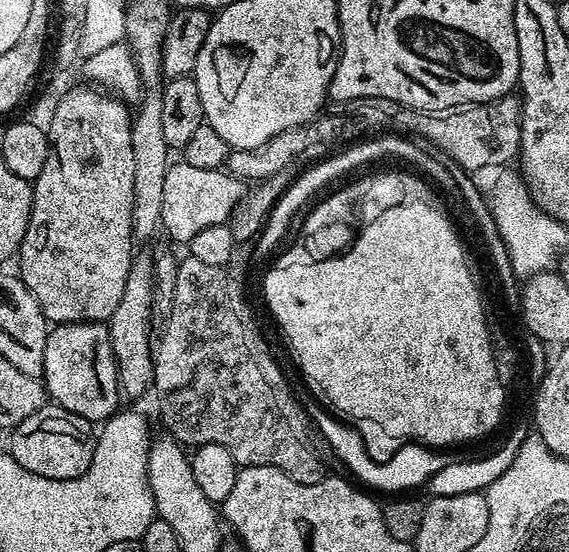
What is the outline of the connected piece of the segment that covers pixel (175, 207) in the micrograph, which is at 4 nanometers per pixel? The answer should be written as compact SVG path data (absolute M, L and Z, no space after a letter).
M185 163L171 164L164 175L161 228L166 228L172 240L188 243L200 231L204 231L204 227L227 224L243 192L243 182L222 169L201 169Z

